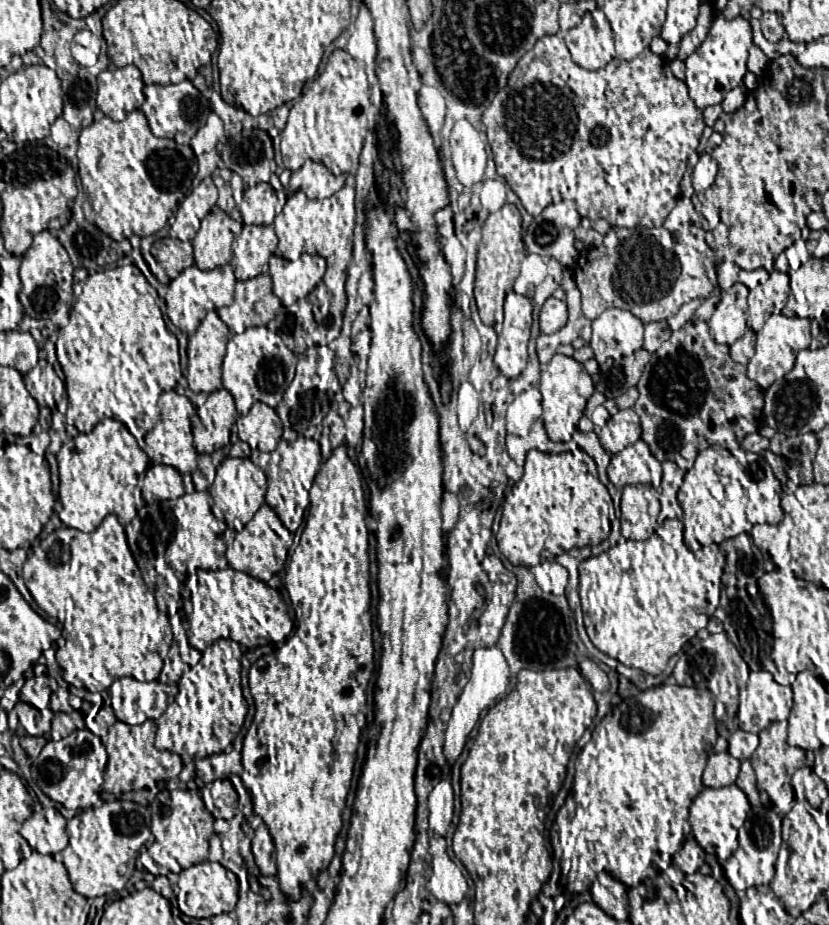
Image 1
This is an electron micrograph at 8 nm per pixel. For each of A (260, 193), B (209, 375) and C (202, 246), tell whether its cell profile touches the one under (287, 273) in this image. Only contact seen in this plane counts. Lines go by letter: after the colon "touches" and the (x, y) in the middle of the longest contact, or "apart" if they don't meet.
A: apart
B: apart
C: apart

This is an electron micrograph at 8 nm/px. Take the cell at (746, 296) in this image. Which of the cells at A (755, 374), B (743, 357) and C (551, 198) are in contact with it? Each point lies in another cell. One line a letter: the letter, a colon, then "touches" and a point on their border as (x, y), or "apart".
A: touches (767, 320)
B: touches (751, 330)
C: apart

